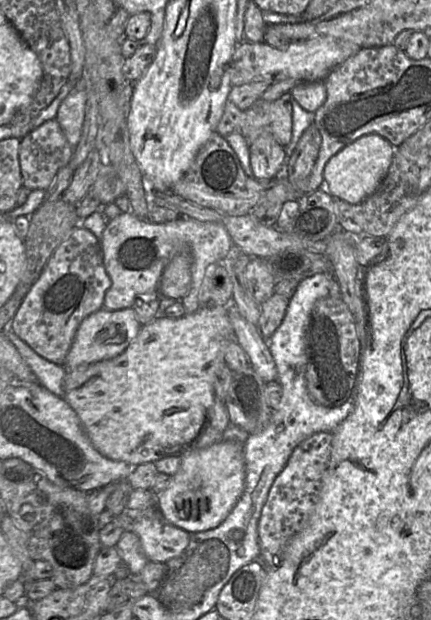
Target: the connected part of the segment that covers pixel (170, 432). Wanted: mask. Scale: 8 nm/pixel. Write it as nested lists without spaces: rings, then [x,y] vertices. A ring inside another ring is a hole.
[[[228,307],[200,308],[193,314],[187,314],[181,318],[156,317],[153,321],[142,326],[137,337],[127,349],[120,355],[87,366],[83,366],[71,372],[66,372],[63,388],[63,399],[73,408],[78,415],[85,433],[92,445],[105,457],[123,461],[131,467],[157,460],[171,455],[182,455],[187,450],[195,447],[195,444],[208,424],[210,424],[211,411],[215,401],[214,378],[224,360],[224,346],[228,338],[234,338],[235,333],[229,318]]]

